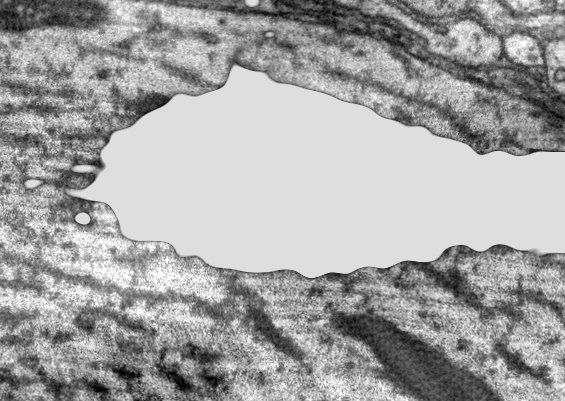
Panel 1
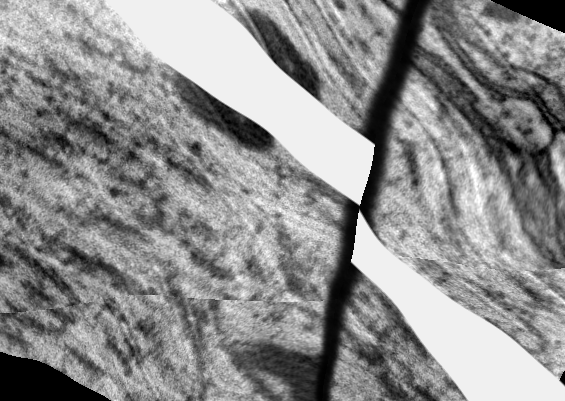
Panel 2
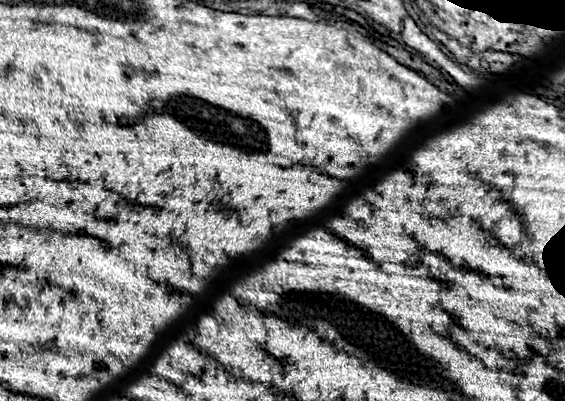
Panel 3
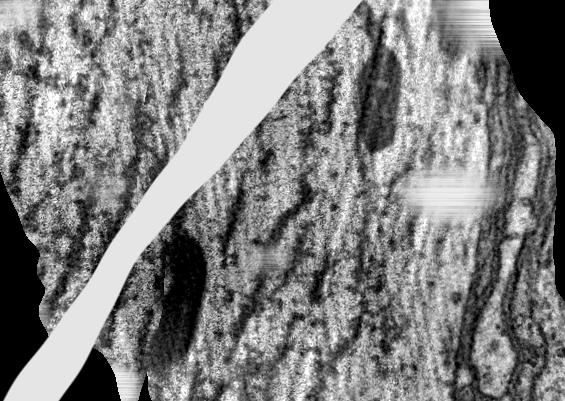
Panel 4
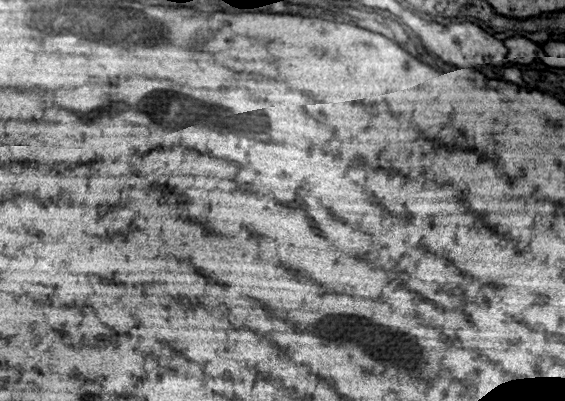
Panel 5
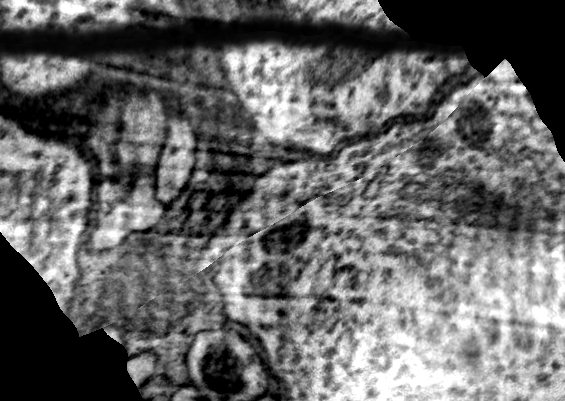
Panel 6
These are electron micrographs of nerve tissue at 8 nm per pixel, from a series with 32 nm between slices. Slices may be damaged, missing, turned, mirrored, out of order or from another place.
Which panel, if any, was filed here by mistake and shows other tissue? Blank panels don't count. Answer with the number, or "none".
6

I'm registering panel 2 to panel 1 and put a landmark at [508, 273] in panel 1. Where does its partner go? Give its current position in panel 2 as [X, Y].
[422, 374]

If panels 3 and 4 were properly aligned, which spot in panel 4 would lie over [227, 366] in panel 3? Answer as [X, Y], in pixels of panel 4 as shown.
[92, 199]

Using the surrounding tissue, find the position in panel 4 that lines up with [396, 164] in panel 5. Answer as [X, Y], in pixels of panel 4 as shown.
[366, 277]

